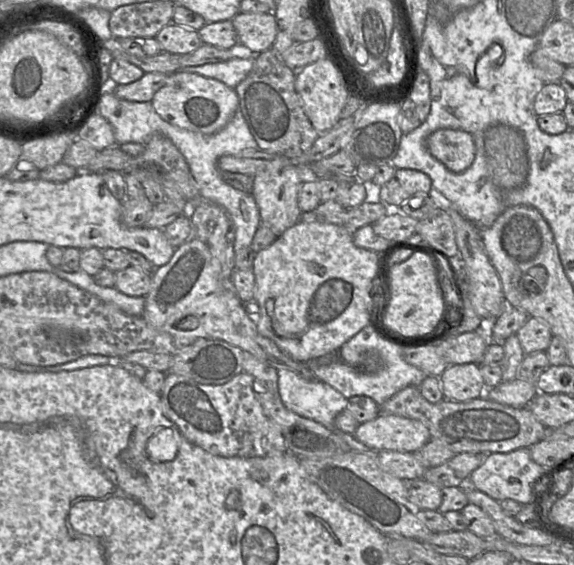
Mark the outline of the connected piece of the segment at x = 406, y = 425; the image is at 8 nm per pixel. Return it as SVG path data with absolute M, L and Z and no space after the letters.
M379 415L359 424L354 437L372 451L414 453L422 448L431 435L420 421L396 415Z

